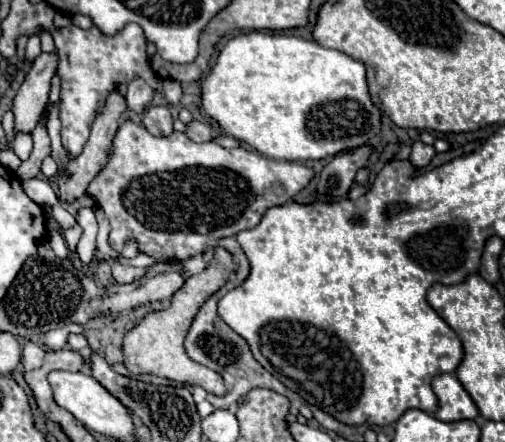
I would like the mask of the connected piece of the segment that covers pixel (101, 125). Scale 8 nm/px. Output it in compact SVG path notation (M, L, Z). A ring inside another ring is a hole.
M118 91L110 93L108 99L106 99L106 105L102 109L102 113L98 113L96 119L94 119L92 133L90 133L90 139L88 139L84 151L76 159L68 161L68 165L64 169L58 169L58 177L56 177L58 179L58 189L60 189L60 195L58 197L64 203L74 203L80 195L84 195L88 183L96 177L96 173L100 171L100 167L106 163L106 157L108 157L108 151L110 151L110 141L112 141L112 137L114 137L114 133L118 129L118 119L120 119L120 115L124 111L126 111L124 97Z

